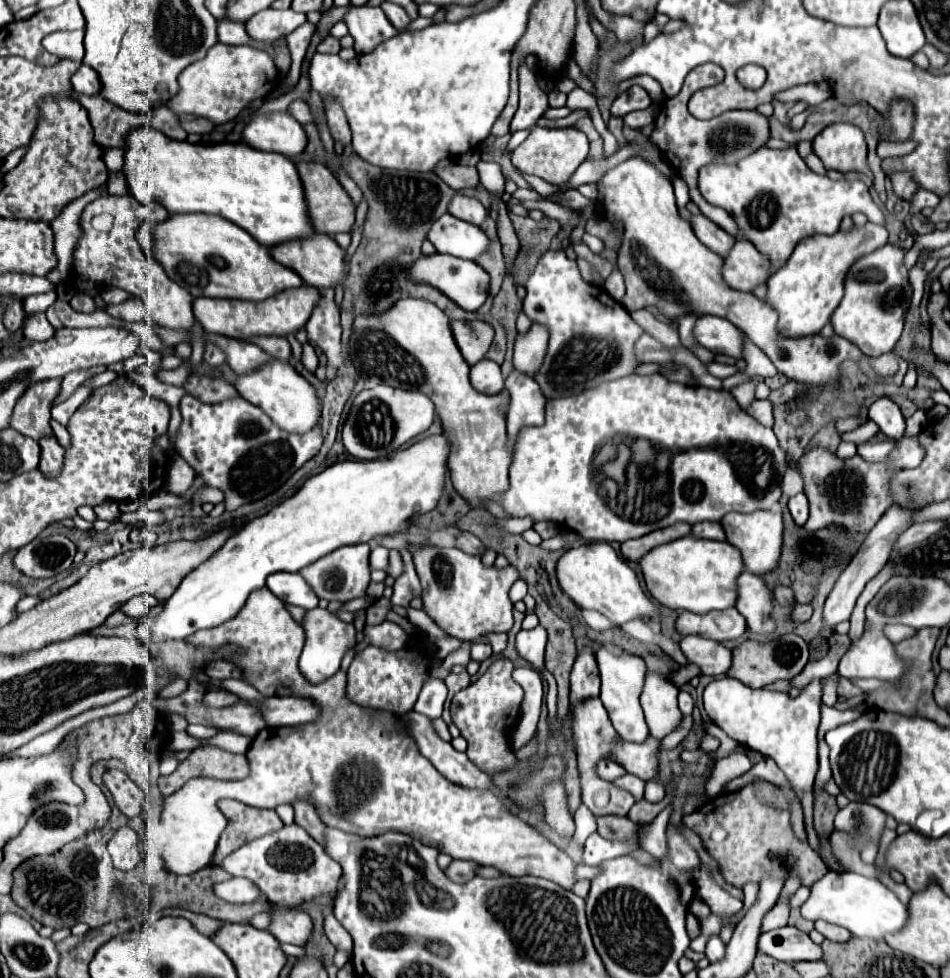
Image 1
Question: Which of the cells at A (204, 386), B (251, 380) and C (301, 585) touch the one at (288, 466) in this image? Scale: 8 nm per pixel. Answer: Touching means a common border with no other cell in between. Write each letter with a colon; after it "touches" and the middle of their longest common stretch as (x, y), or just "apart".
A: touches (207, 402)
B: touches (273, 420)
C: apart

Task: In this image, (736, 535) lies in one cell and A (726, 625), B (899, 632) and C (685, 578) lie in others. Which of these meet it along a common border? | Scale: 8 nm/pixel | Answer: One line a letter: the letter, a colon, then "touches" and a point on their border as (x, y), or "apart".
A: apart
B: apart
C: touches (738, 550)

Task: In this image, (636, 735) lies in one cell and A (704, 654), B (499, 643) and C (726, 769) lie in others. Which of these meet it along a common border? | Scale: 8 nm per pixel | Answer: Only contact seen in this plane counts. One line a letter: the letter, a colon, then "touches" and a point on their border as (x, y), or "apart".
A: apart
B: apart
C: apart

